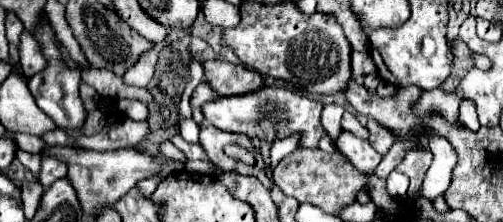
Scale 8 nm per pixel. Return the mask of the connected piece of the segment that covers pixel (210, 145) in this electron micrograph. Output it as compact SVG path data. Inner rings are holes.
M202 125L200 127L200 143L208 155L208 159L220 169L220 171L236 171L236 173L242 173L242 175L254 175L258 177L264 187L272 187L272 181L266 177L266 171L264 171L264 160L260 155L259 150L254 148L252 141L248 141L244 135L236 135L236 133L226 133L226 131L218 131L216 127L212 125ZM230 143L236 143L248 151L254 151L254 157L256 157L256 163L254 165L248 165L248 163L242 163L238 159L232 159L224 153L224 147L230 145Z

